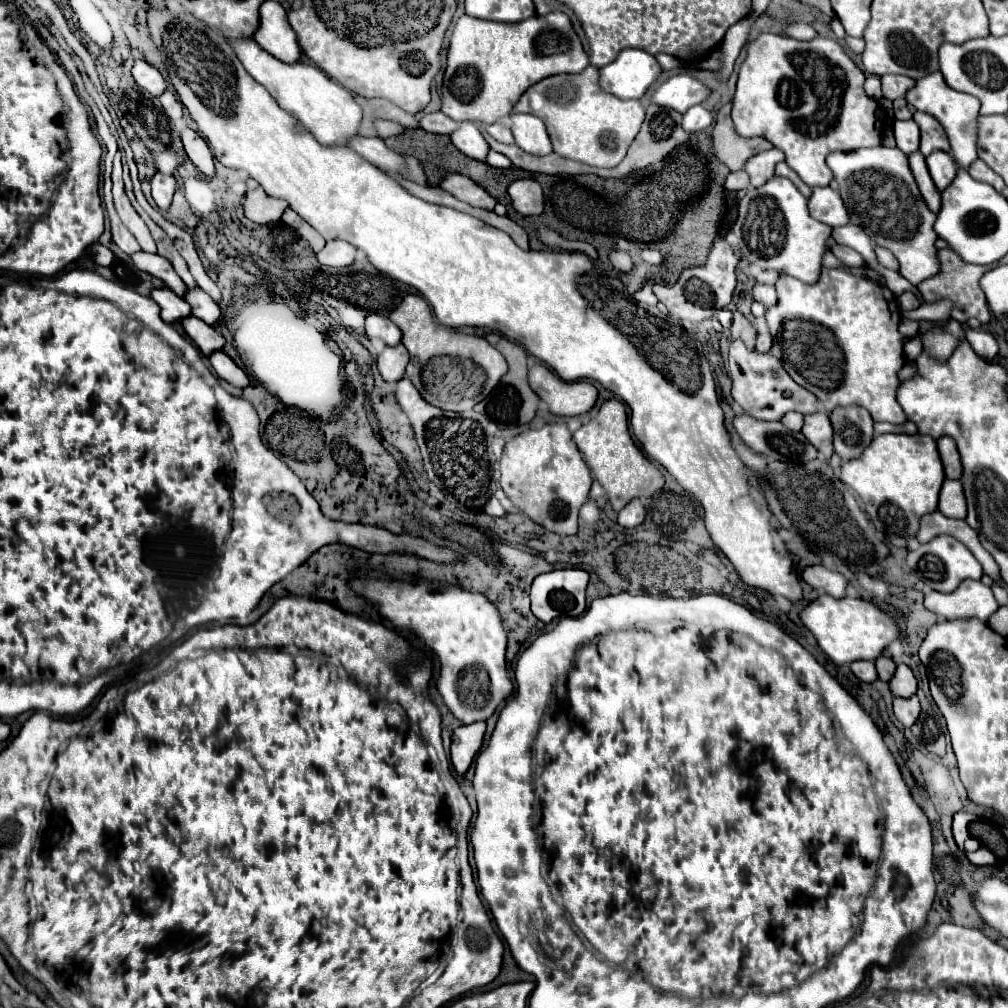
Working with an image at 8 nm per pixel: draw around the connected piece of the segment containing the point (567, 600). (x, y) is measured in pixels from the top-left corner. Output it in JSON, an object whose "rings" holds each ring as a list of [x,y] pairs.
{"rings":[[[579,568],[551,570],[531,584],[531,612],[549,624],[559,616],[579,616],[585,612],[585,588],[589,574]]]}

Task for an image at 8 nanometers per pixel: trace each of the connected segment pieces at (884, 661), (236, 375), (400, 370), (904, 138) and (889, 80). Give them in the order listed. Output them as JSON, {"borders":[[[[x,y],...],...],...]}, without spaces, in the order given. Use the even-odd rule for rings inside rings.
{"borders":[[[[879,656],[879,658],[875,660],[875,668],[877,668],[877,674],[879,674],[879,680],[883,680],[883,682],[889,682],[897,666],[895,666],[895,662],[893,662],[891,658],[885,658],[885,656]]],[[[213,352],[209,356],[209,362],[211,362],[213,370],[217,372],[217,376],[223,378],[223,380],[227,380],[231,386],[235,386],[235,388],[249,386],[247,374],[225,352]]],[[[403,344],[399,346],[387,346],[379,356],[377,356],[377,368],[379,374],[383,376],[385,382],[397,382],[405,376],[405,366],[409,362],[409,352],[405,350]]],[[[895,120],[893,134],[897,148],[907,156],[919,150],[919,126],[913,120]]],[[[881,76],[881,92],[883,98],[895,100],[899,96],[905,96],[905,92],[915,84],[913,78],[907,76]]]]}

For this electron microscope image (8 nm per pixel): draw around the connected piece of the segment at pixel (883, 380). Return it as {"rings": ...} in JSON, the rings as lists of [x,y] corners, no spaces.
{"rings":[[[823,268],[815,284],[803,284],[797,278],[781,274],[775,282],[775,288],[777,304],[767,308],[765,320],[775,340],[771,354],[775,354],[783,362],[783,368],[789,372],[789,376],[805,390],[813,392],[827,410],[857,404],[867,408],[875,422],[903,424],[905,412],[895,400],[895,390],[899,386],[897,372],[905,364],[903,336],[897,330],[901,314],[897,298],[889,292],[889,288],[855,276],[845,268]]]}

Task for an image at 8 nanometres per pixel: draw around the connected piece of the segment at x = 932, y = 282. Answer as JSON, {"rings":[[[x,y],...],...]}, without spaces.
{"rings":[[[949,248],[945,250],[939,250],[937,252],[937,258],[941,262],[941,270],[937,272],[937,276],[931,276],[927,280],[923,280],[917,290],[919,294],[923,296],[925,302],[939,302],[939,300],[951,300],[953,302],[953,310],[951,310],[951,318],[957,320],[957,322],[967,322],[969,318],[977,318],[981,320],[983,324],[989,322],[991,318],[991,312],[987,308],[987,302],[983,300],[983,292],[979,288],[979,278],[991,270],[989,266],[973,266],[973,264],[967,264],[963,262],[955,252],[951,252]]]}

